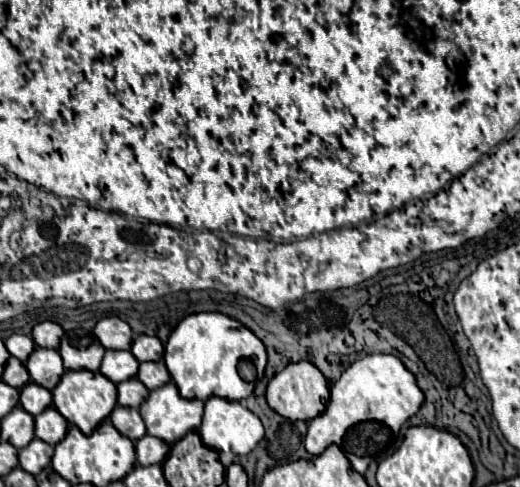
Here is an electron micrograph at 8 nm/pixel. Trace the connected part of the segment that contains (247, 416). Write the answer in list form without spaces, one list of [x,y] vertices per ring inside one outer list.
[[[209,398],[205,402],[205,414],[203,414],[203,424],[199,428],[199,434],[209,448],[218,452],[231,450],[233,454],[243,456],[243,454],[249,454],[261,442],[261,438],[265,436],[265,430],[261,420],[241,402],[229,402],[225,398]]]

